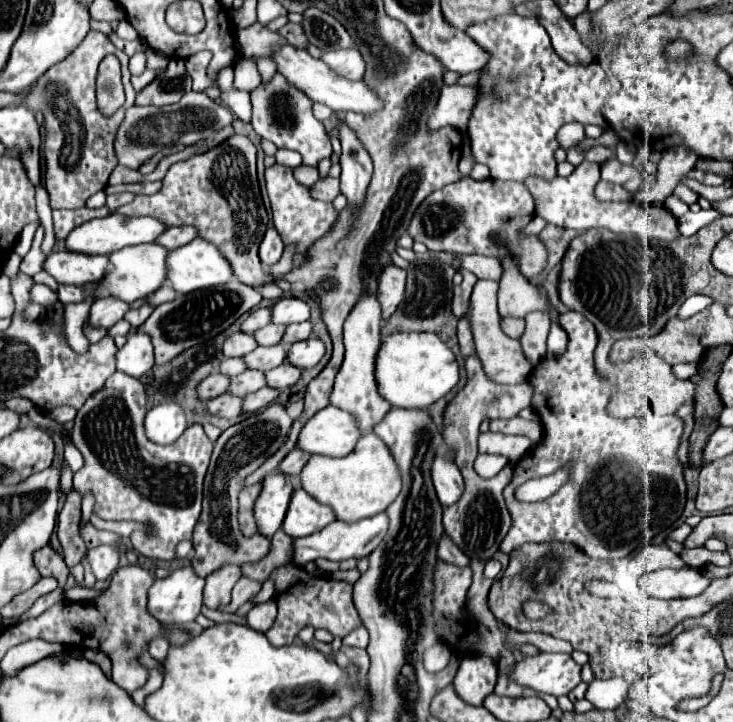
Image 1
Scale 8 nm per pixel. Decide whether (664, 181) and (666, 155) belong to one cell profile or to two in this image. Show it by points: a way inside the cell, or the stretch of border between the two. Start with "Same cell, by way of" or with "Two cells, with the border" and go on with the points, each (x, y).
Same cell, by way of (666, 168)

